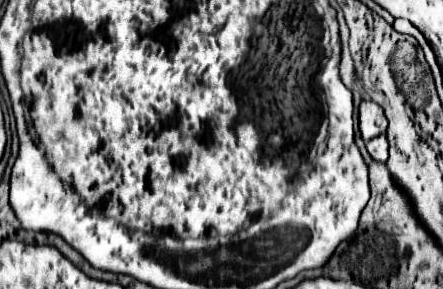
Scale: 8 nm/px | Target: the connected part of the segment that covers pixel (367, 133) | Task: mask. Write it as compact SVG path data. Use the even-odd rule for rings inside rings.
M366 99L362 101L360 105L360 133L362 133L362 139L368 143L370 139L374 139L376 135L382 135L386 133L386 127L388 127L388 121L384 117L384 111L380 105L376 105L374 101Z

